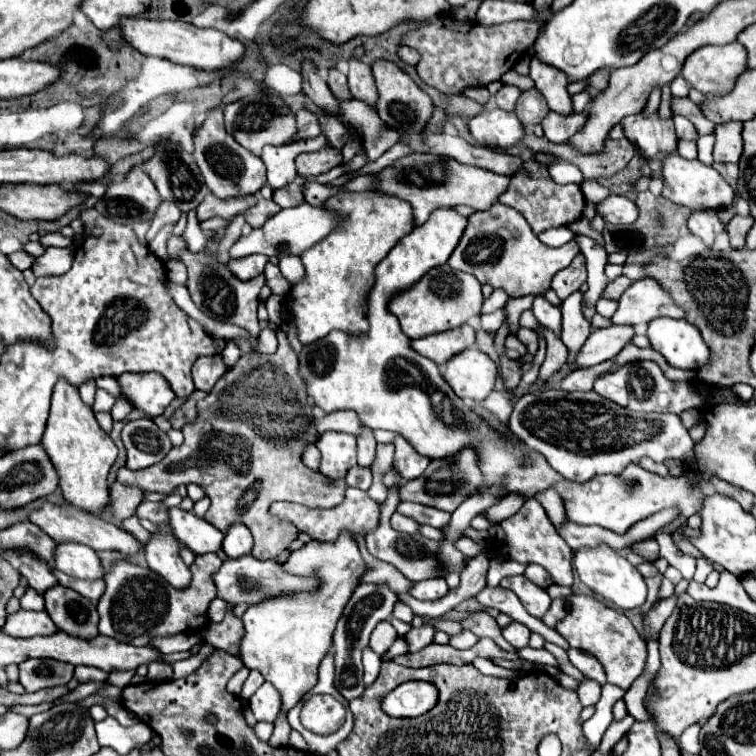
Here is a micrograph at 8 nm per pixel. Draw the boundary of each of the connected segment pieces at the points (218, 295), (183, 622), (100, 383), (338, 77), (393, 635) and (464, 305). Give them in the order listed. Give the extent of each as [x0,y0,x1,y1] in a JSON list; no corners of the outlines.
[[167,233,265,335],[97,553,221,645],[95,375,121,397],[327,69,351,99],[369,621,397,653],[389,265,481,339]]

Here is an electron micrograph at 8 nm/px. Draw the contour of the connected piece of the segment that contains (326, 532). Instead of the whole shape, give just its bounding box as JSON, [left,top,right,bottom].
[269,487,383,543]

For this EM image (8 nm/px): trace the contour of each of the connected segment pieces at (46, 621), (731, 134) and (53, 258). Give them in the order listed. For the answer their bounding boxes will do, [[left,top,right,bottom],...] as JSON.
[[1,609,57,637],[713,121,743,163],[33,247,75,277]]

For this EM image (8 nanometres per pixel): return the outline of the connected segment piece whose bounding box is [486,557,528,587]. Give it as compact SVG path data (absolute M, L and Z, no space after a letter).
M494 557L490 561L490 567L487 573L486 584L489 587L500 585L501 579L523 574L528 564L519 564L502 557Z

